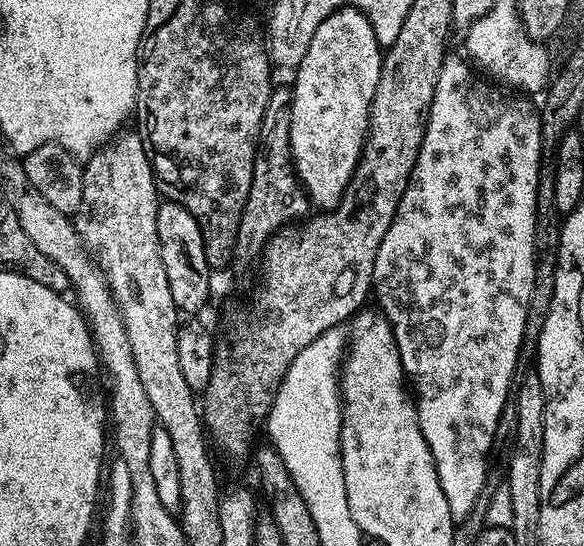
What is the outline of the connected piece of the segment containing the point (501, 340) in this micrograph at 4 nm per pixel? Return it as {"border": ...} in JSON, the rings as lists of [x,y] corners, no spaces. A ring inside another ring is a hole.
{"border":[[[448,54],[443,57],[441,74],[437,78],[437,90],[433,94],[433,106],[427,119],[425,138],[421,142],[421,150],[417,154],[417,162],[413,166],[411,181],[408,182],[405,194],[397,206],[397,214],[393,218],[389,230],[385,230],[385,238],[377,250],[377,258],[373,266],[373,278],[375,279],[373,296],[374,299],[379,299],[378,307],[387,317],[387,321],[391,323],[397,350],[401,354],[403,371],[417,397],[421,434],[433,454],[437,478],[441,482],[445,502],[449,502],[449,514],[456,522],[470,514],[473,510],[473,502],[477,502],[477,494],[481,494],[481,486],[485,486],[487,481],[489,467],[487,455],[493,452],[497,422],[501,418],[503,407],[507,401],[509,382],[513,378],[513,370],[517,366],[519,357],[521,338],[525,334],[529,294],[533,294],[533,282],[535,281],[535,211],[537,210],[539,159],[542,150],[542,122],[536,105],[531,105],[527,101],[530,99],[527,98],[514,100],[513,97],[503,93],[506,91],[502,87],[488,82],[482,75],[474,76],[471,73],[472,65],[462,55],[460,56]]]}

